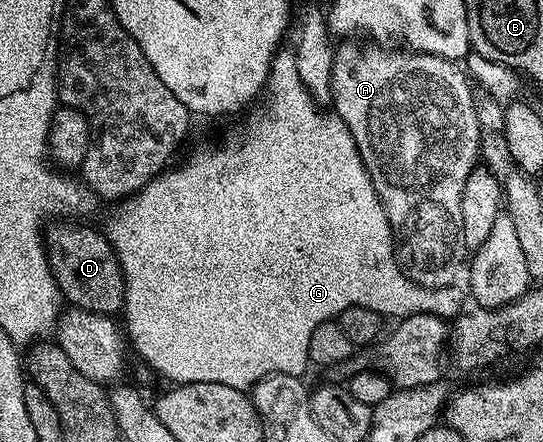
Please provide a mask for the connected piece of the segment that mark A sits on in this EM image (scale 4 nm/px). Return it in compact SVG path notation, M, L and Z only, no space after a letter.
M373 45L364 51L358 51L355 47L343 47L334 52L331 60L331 94L330 106L334 114L353 133L357 149L361 153L361 161L365 161L365 169L373 181L373 189L377 189L377 197L385 209L387 225L391 229L391 238L395 249L395 258L399 260L399 266L407 272L408 277L414 283L420 283L423 287L443 287L452 282L450 263L455 259L455 250L461 247L462 231L462 190L465 189L467 175L477 166L479 153L479 126L477 125L477 111L473 98L473 87L465 74L464 68L458 62L442 59L437 55L427 55L424 51L399 49L403 51L390 51L390 46Z

